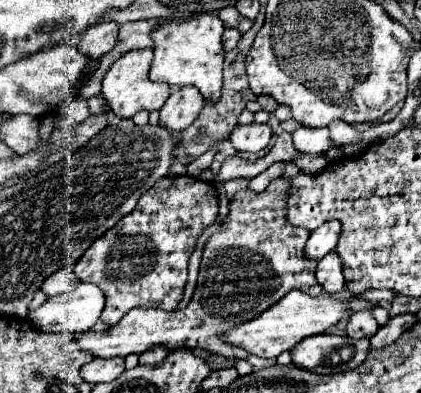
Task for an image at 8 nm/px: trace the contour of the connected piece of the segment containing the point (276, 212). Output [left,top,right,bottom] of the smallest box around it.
[71,177,317,359]

